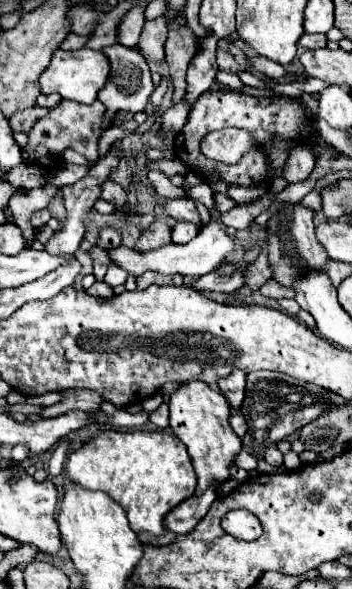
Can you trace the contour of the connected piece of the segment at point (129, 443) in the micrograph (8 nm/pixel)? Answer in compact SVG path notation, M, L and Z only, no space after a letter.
M135 430L135 432L99 432L93 438L89 438L79 450L75 450L69 456L67 462L67 480L77 482L89 490L103 490L107 492L115 502L119 502L123 506L123 510L127 512L129 524L133 528L133 532L153 532L153 534L163 534L163 518L169 510L173 510L177 504L181 504L183 500L191 498L197 486L197 476L191 464L191 458L185 450L185 444L175 436L175 434L167 434L167 432L143 432L143 430Z

